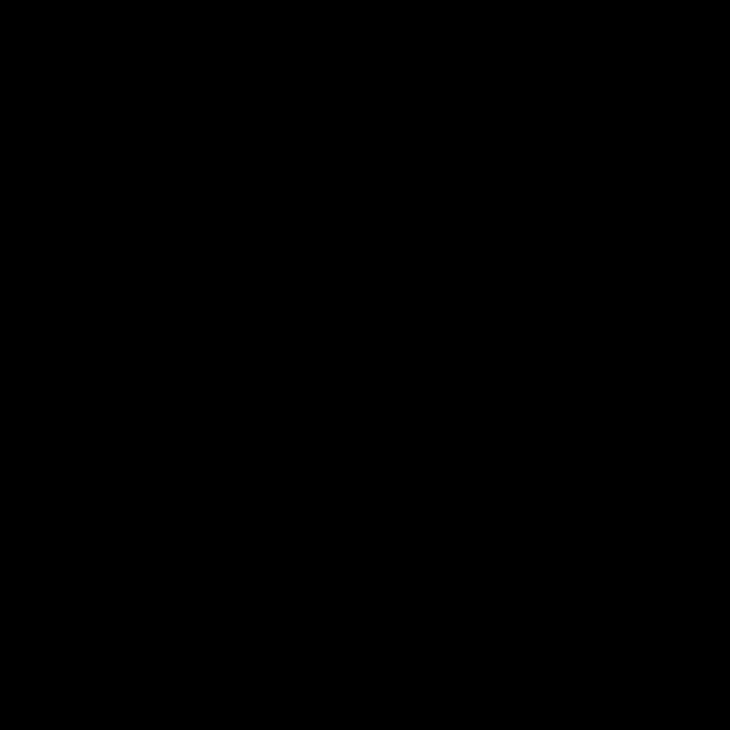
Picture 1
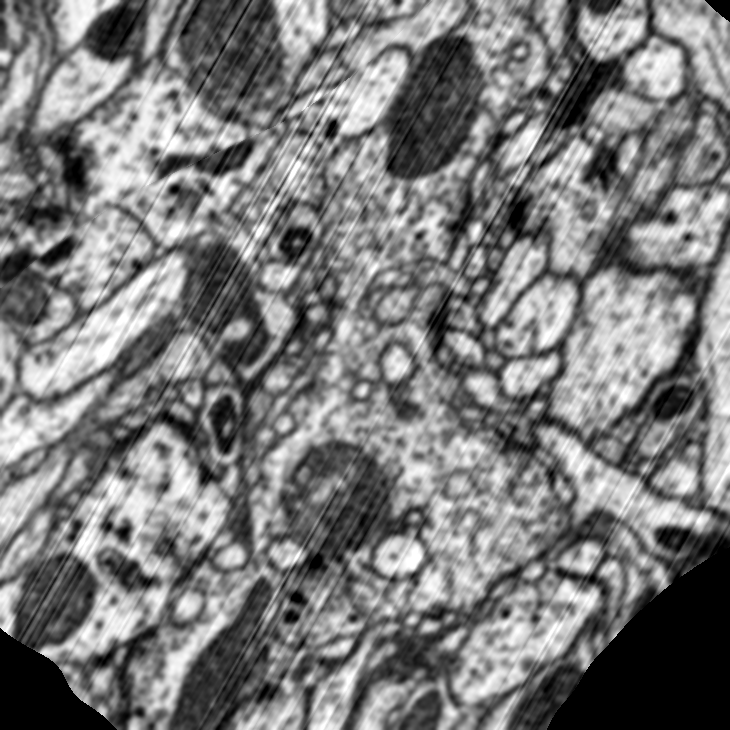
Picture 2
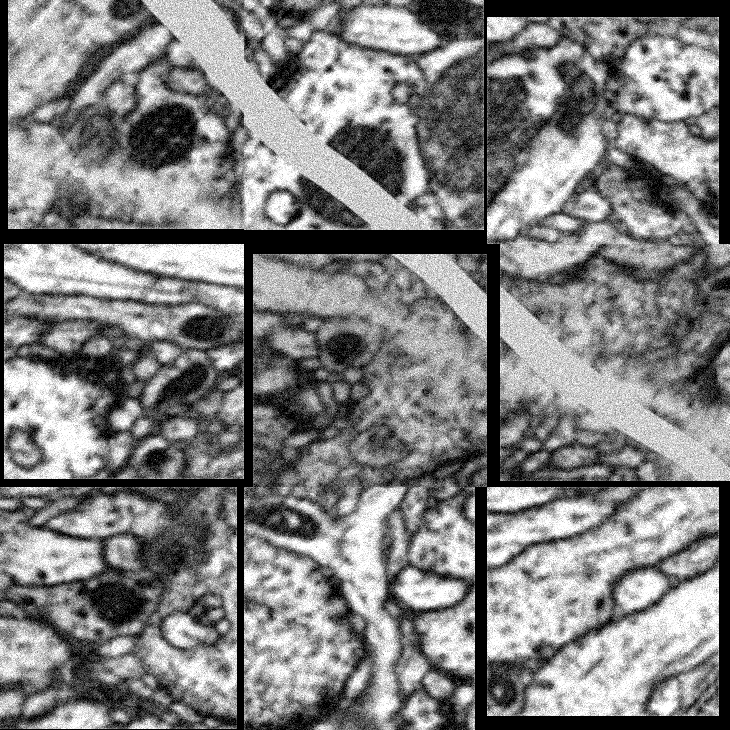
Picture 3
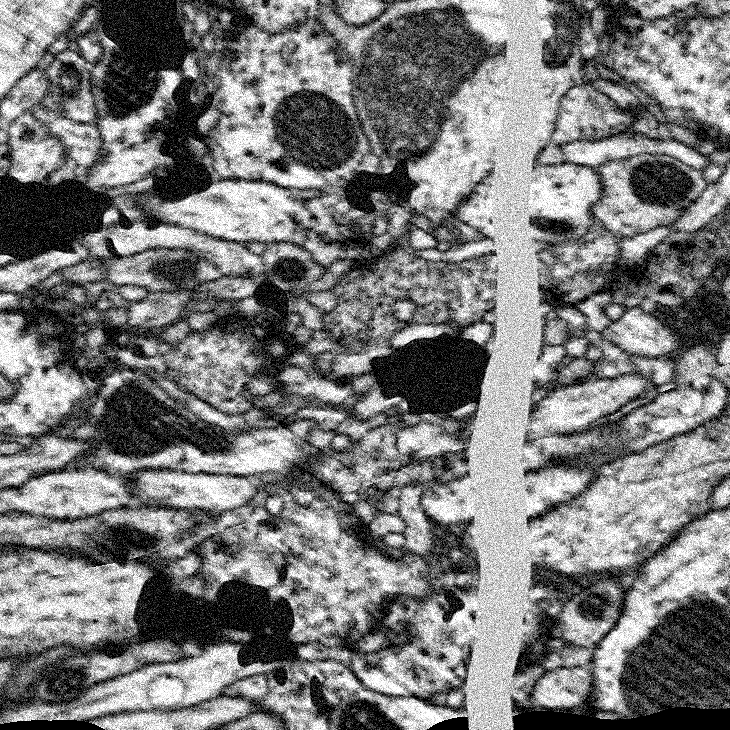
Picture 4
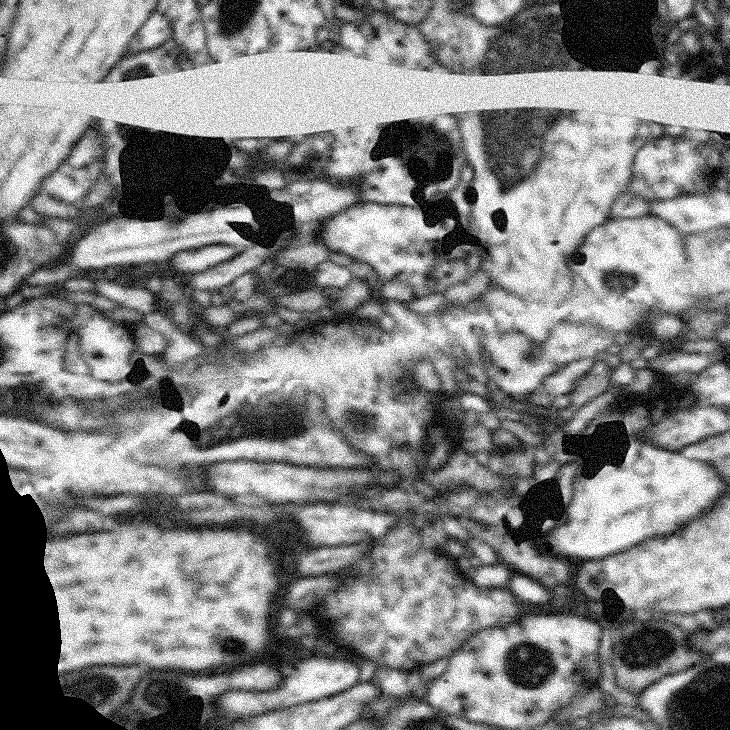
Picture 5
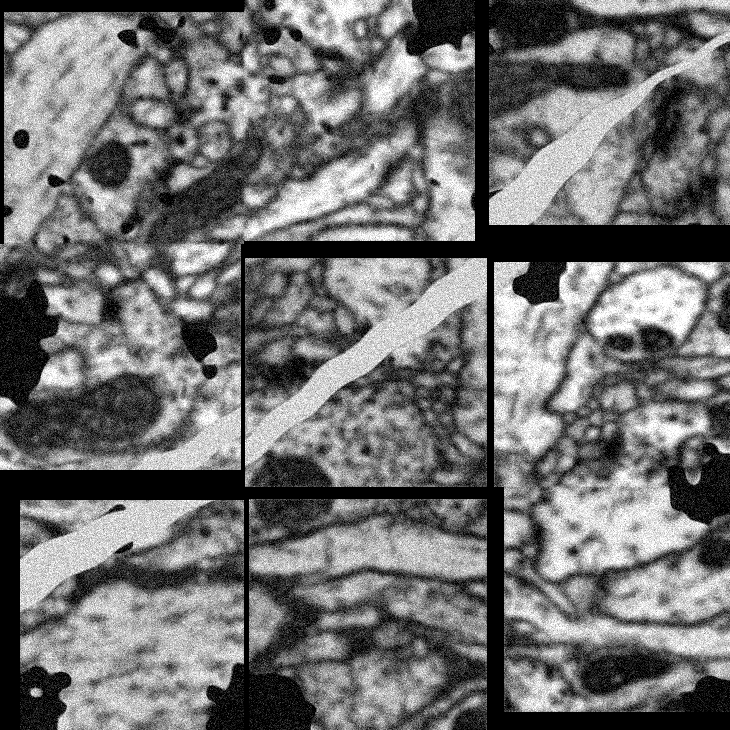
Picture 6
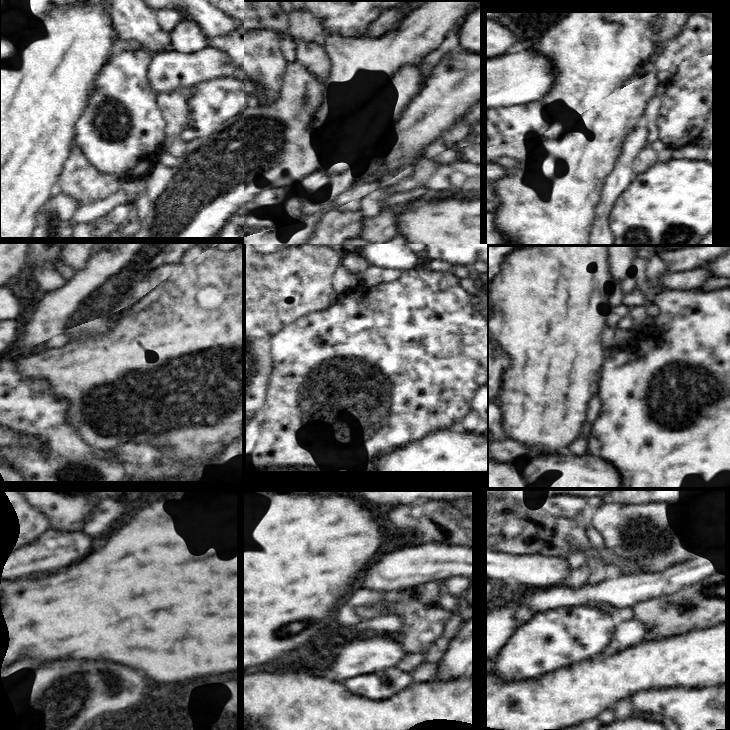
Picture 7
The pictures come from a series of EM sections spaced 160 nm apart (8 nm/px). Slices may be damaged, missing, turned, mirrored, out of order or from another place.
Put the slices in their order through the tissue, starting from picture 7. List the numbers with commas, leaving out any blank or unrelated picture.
7, 6, 5, 4, 3, 2

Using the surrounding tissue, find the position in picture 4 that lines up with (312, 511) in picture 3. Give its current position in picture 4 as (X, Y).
(284, 435)

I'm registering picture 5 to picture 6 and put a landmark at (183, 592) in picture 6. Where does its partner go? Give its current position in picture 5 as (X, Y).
(224, 516)

